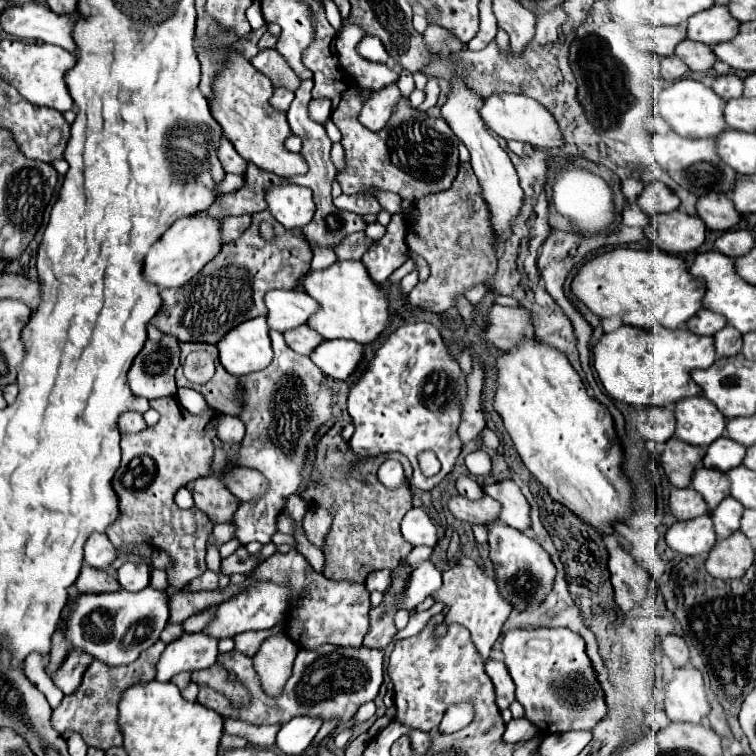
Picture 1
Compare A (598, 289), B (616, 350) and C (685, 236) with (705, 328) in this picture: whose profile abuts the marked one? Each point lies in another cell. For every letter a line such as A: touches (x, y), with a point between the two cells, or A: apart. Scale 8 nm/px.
A: touches (692, 316)
B: touches (696, 333)
C: apart

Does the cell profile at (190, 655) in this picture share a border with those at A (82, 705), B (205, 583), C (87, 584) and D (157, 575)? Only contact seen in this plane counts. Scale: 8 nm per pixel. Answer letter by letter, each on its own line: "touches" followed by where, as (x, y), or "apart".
A: touches (157, 661)
B: apart
C: apart
D: apart

